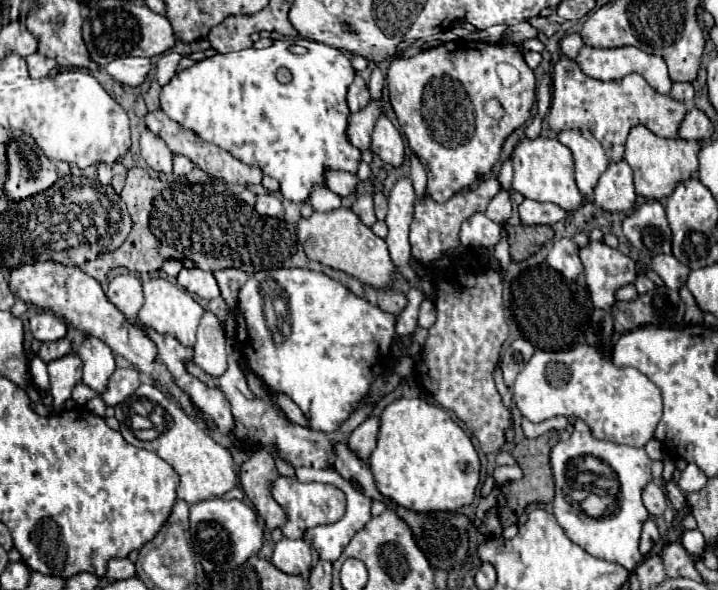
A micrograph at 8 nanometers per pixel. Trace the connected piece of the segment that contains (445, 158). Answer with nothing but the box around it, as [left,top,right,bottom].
[387,41,535,201]

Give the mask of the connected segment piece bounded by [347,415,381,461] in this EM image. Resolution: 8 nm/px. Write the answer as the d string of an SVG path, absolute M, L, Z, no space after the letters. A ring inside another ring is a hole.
M371 415L367 417L351 435L349 435L349 447L363 459L367 461L369 455L373 453L373 449L377 447L377 435L379 435L379 417Z

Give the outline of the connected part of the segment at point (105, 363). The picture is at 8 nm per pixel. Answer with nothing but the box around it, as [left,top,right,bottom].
[77,337,115,393]

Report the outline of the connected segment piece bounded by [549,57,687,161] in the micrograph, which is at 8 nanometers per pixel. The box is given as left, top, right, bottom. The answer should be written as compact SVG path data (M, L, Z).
M561 57L555 65L553 77L553 101L549 111L549 125L555 133L565 129L587 129L603 145L611 161L621 161L625 153L625 139L635 125L645 125L659 137L677 137L681 121L687 115L687 107L669 95L657 93L639 75L631 73L615 81L597 81L581 73L579 65Z

